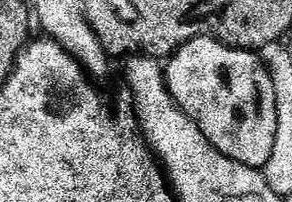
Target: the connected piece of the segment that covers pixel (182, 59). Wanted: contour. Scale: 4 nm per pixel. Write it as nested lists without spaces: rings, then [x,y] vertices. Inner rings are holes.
[[[203,37],[178,48],[164,70],[170,96],[210,144],[244,165],[265,167],[276,142],[276,96],[272,79],[255,52],[225,47],[219,39]]]

